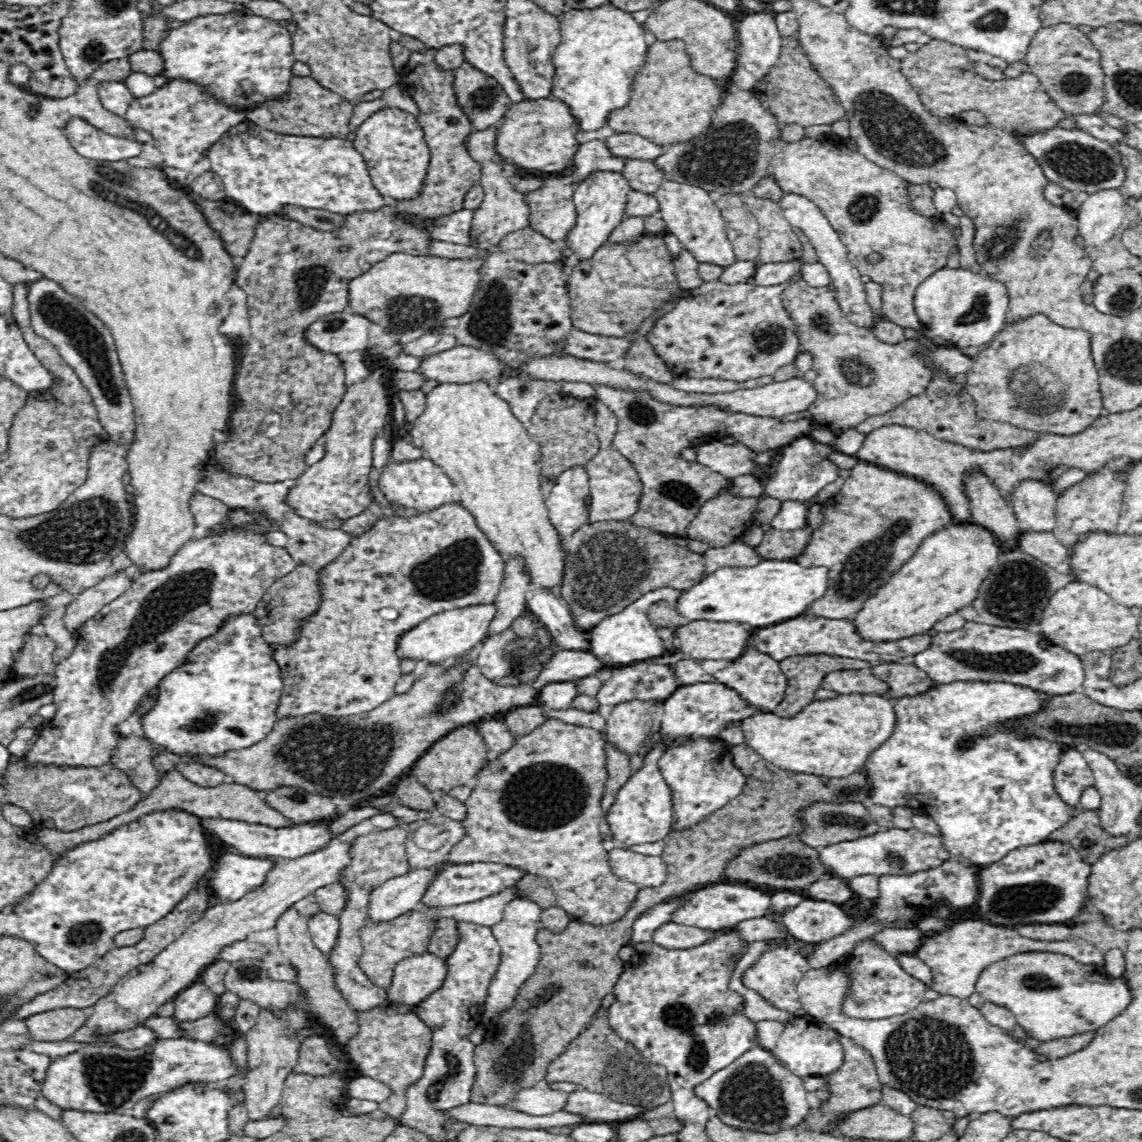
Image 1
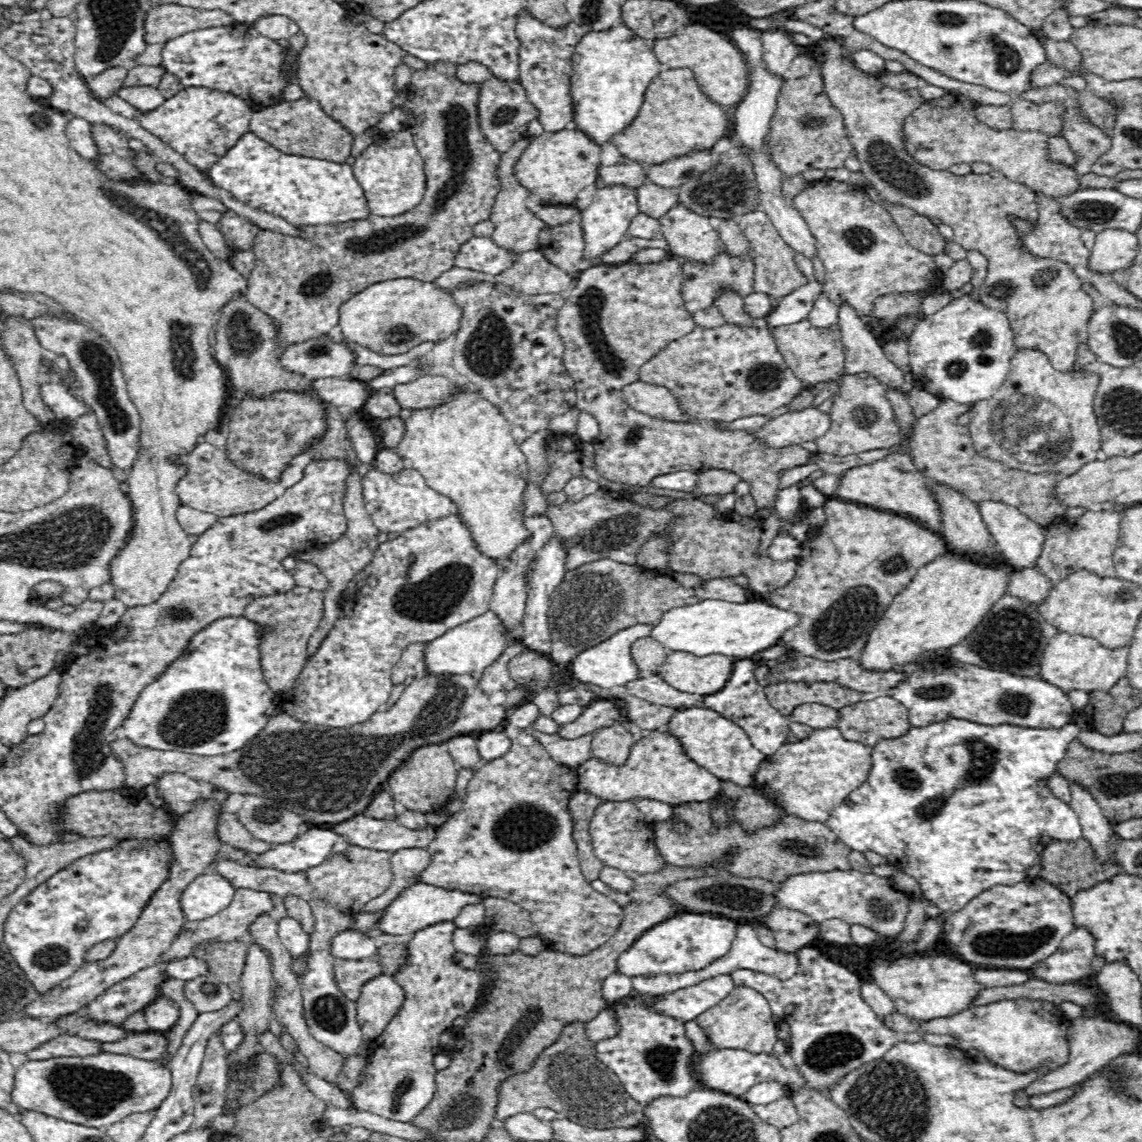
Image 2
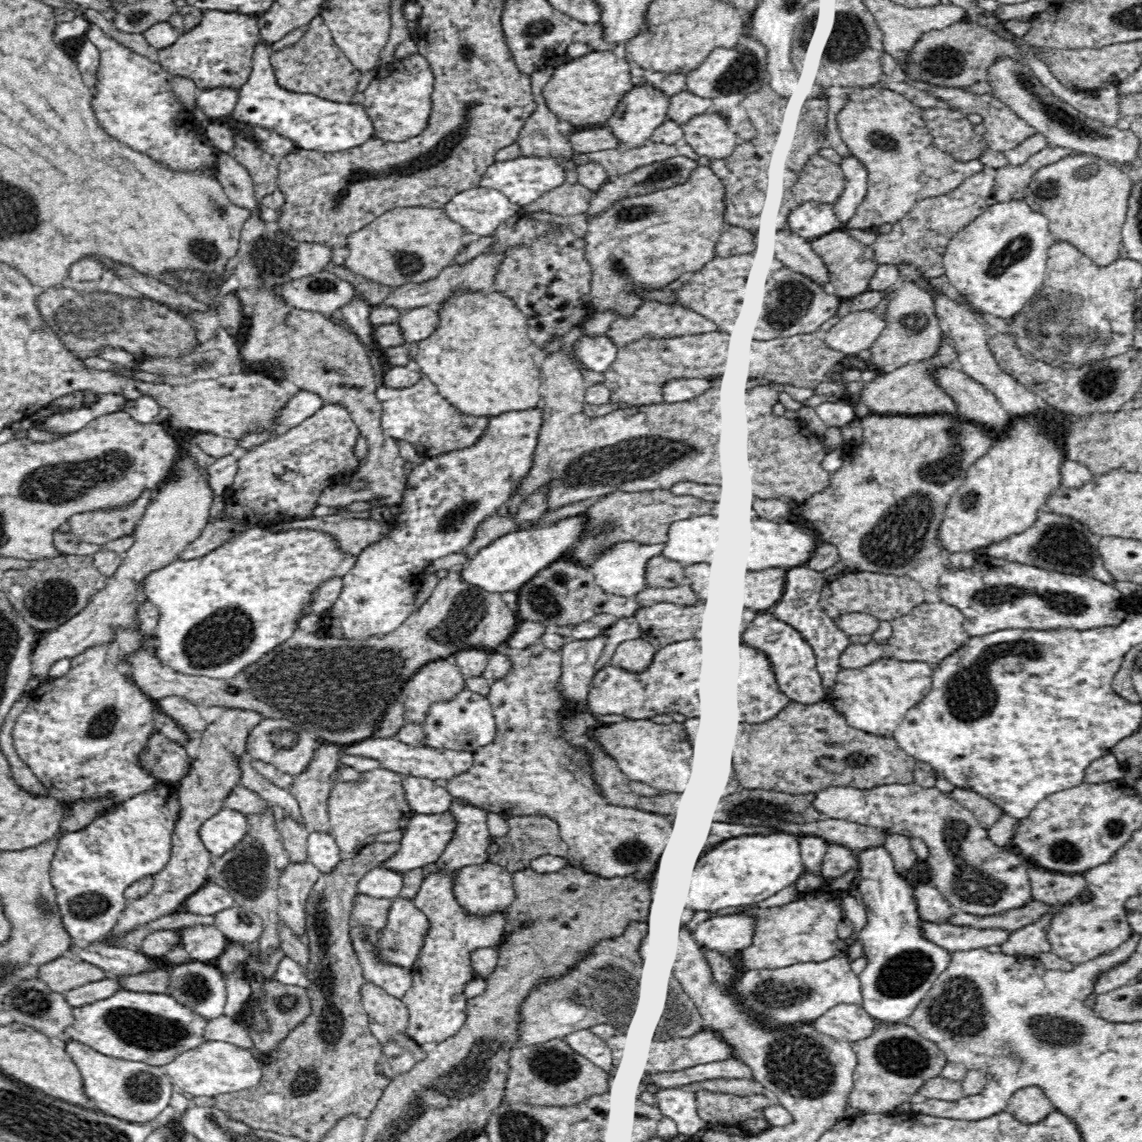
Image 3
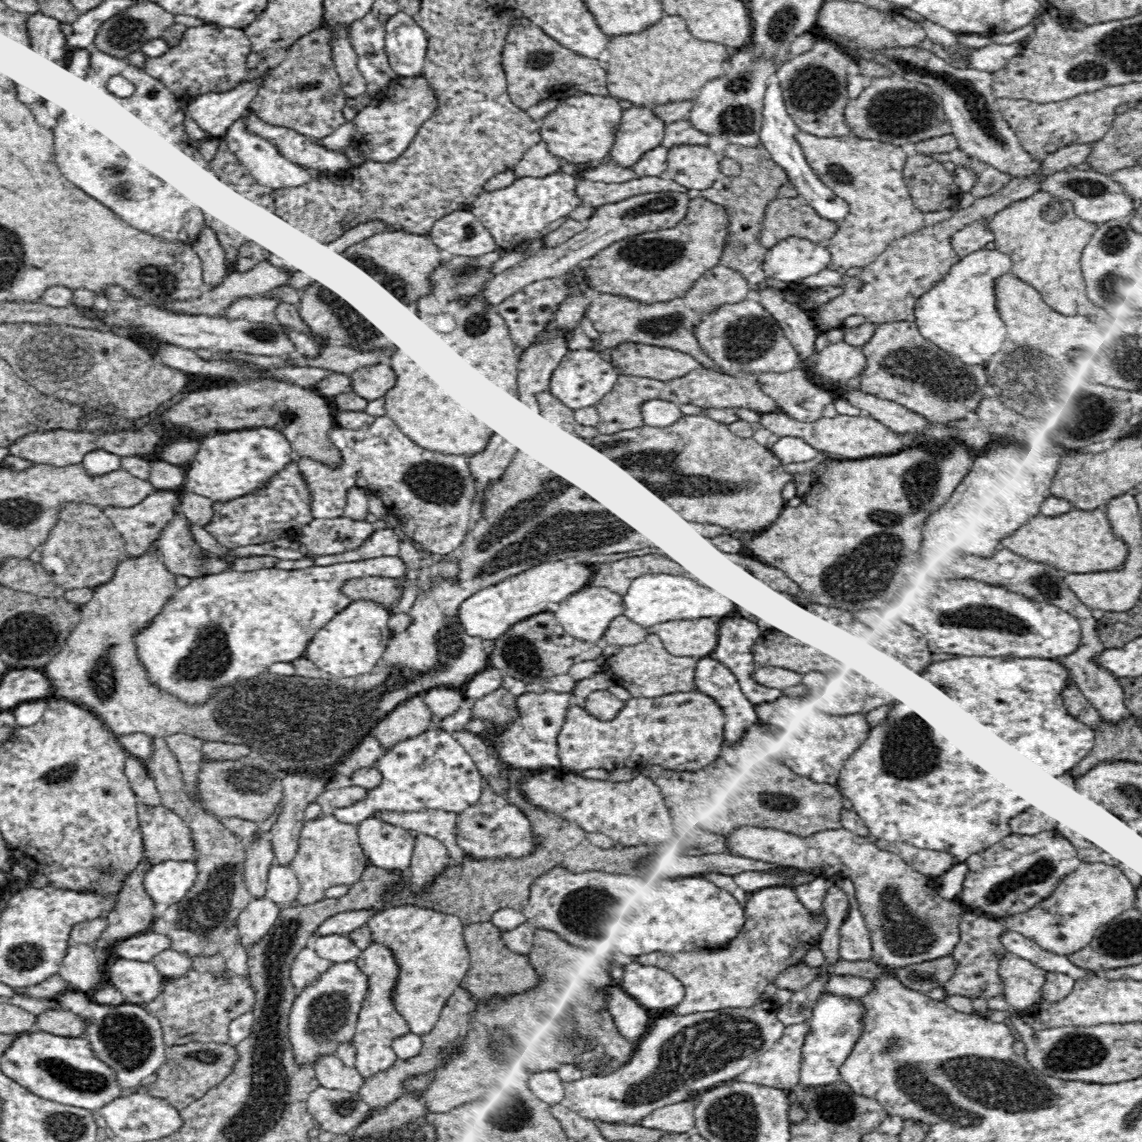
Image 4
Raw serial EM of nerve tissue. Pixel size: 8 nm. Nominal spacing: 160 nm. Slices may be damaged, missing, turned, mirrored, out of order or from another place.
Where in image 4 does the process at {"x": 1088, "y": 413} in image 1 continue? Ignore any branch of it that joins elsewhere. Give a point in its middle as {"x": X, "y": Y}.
{"x": 1047, "y": 357}

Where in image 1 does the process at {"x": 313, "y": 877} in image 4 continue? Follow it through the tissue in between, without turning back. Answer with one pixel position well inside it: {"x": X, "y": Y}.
{"x": 378, "y": 857}

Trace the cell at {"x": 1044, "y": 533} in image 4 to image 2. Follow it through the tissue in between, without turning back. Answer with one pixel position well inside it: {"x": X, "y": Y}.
{"x": 1108, "y": 610}

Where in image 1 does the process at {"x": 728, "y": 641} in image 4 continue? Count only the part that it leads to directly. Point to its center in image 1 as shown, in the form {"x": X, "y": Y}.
{"x": 759, "y": 680}

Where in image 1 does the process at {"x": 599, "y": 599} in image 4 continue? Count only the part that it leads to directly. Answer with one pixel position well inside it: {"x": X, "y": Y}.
{"x": 629, "y": 638}

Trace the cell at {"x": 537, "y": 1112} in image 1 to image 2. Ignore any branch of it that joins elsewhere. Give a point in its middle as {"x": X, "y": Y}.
{"x": 525, "y": 1127}

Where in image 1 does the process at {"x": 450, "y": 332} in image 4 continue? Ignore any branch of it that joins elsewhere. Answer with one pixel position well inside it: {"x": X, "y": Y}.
{"x": 472, "y": 435}

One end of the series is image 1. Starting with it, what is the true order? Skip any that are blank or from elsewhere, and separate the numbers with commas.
1, 2, 3, 4

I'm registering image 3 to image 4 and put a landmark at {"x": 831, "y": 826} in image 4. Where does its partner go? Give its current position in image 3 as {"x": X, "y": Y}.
{"x": 890, "y": 779}

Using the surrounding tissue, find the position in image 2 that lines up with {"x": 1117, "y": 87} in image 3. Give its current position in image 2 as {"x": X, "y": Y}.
{"x": 1077, "y": 182}

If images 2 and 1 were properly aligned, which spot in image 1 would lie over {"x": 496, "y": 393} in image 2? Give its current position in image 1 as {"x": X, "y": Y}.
{"x": 495, "y": 364}

